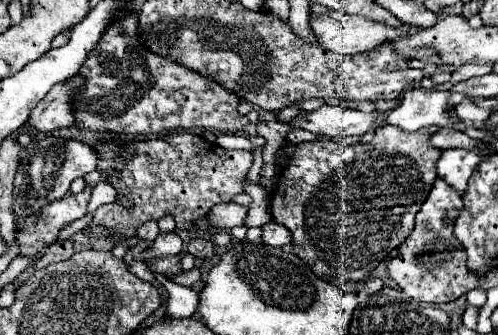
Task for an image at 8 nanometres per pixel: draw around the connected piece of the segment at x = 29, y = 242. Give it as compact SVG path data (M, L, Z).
M85 188L81 194L69 194L67 198L45 206L37 222L35 216L29 216L23 222L23 232L17 238L23 248L23 254L31 256L39 252L49 242L53 242L53 236L57 236L63 224L71 224L73 220L83 218L87 214L89 198L91 198L91 190Z

